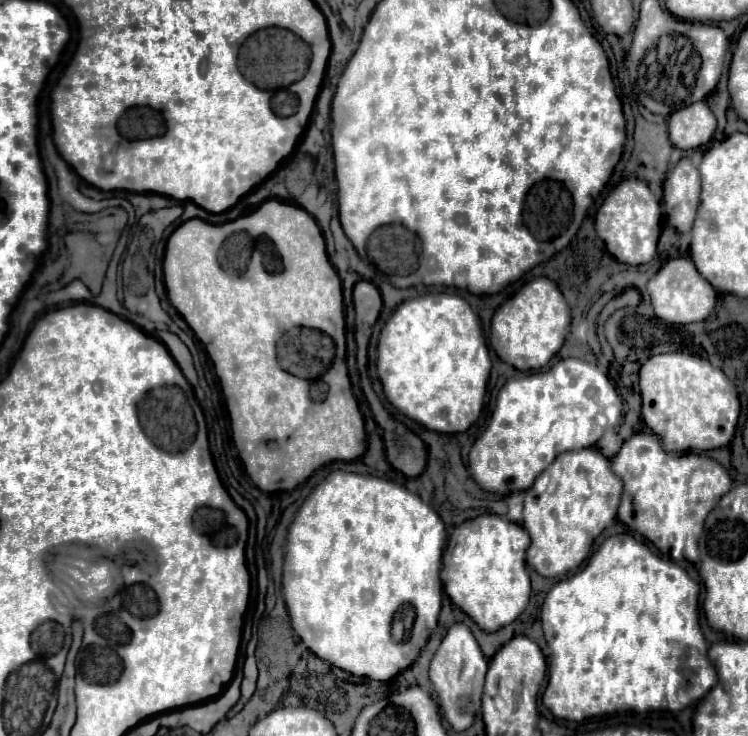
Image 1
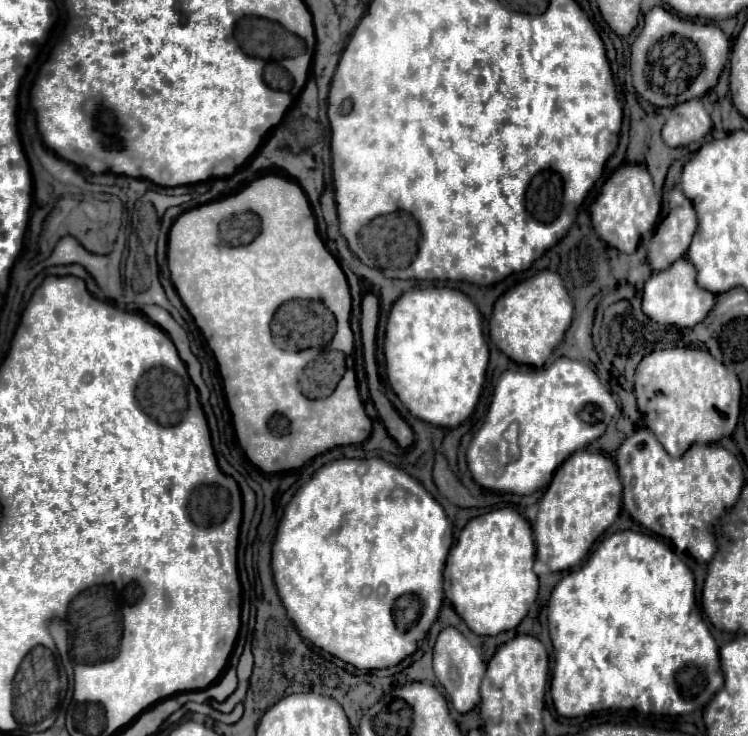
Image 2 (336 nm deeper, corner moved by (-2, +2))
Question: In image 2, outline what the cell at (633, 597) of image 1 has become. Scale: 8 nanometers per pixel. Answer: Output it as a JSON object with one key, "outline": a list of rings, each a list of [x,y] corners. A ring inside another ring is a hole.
{"outline":[[[621,531],[601,541],[587,563],[565,575],[549,599],[549,633],[555,647],[551,697],[563,717],[603,709],[635,709],[655,715],[683,715],[701,709],[723,687],[719,647],[695,603],[693,571],[673,549],[649,535]]]}

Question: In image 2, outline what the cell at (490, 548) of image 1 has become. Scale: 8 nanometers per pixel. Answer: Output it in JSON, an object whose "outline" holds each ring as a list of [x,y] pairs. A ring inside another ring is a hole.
{"outline":[[[513,507],[471,519],[452,547],[443,572],[444,594],[477,635],[515,629],[537,599],[539,579],[533,573],[535,541],[529,521]]]}

